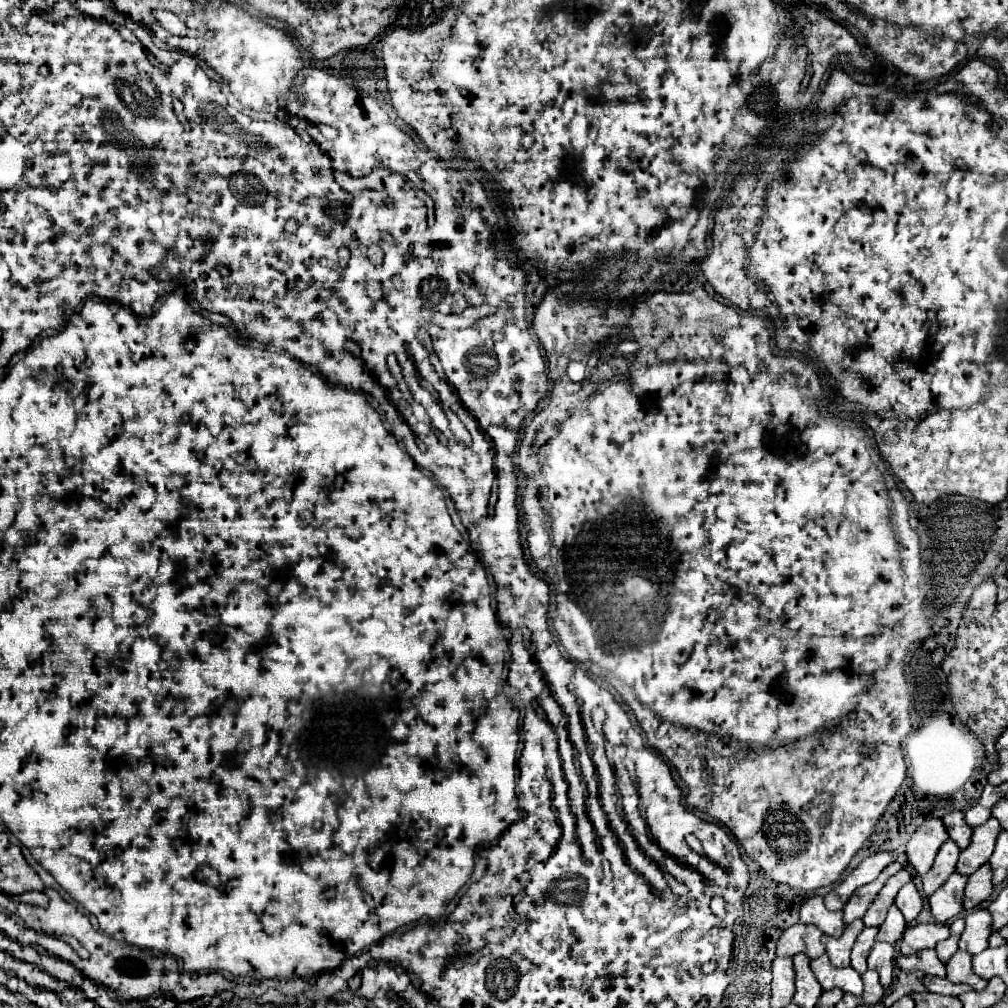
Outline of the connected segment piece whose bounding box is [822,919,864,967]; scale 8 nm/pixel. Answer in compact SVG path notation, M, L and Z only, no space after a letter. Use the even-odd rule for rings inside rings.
M856 919L850 925L846 925L846 929L840 937L822 935L822 943L824 943L826 953L834 967L850 967L850 951L862 929L864 929L862 919Z

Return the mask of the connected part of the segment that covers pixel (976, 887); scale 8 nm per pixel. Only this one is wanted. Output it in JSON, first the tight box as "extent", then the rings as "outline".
{"extent":[964,863,992,909],"outline":[[[986,863],[968,877],[964,891],[964,909],[974,909],[992,895],[992,867]]]}

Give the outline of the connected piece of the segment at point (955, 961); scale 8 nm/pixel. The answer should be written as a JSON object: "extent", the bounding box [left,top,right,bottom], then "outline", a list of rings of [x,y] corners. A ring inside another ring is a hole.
{"extent":[946,951,988,991],"outline":[[[956,951],[950,957],[950,961],[946,963],[946,973],[946,979],[950,979],[952,983],[968,983],[976,991],[982,991],[988,983],[972,971],[972,955],[966,951]]]}

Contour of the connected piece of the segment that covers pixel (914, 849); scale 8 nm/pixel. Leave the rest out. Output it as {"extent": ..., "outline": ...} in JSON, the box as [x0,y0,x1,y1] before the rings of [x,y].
{"extent":[908,819,948,875],"outline":[[[928,819],[908,841],[908,861],[914,865],[914,869],[924,875],[930,871],[934,857],[940,849],[940,845],[948,839],[948,831],[942,823],[942,819]]]}

